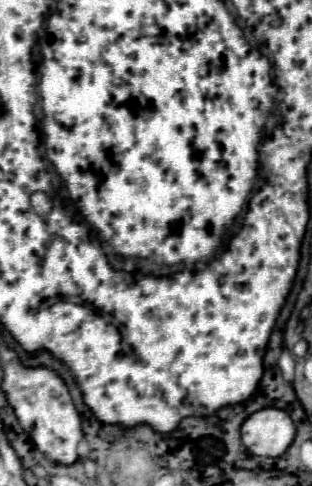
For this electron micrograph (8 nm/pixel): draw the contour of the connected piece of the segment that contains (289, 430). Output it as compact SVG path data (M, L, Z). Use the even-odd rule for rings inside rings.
M260 409L242 425L242 443L252 455L280 457L296 439L296 425L282 409Z

